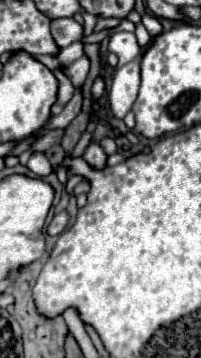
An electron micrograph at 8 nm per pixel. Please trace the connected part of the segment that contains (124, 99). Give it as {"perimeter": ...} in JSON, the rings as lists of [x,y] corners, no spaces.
{"perimeter":[[[135,59],[115,71],[113,83],[109,89],[109,111],[115,119],[123,119],[131,111],[131,107],[137,99],[139,83],[141,83],[139,59]]]}

